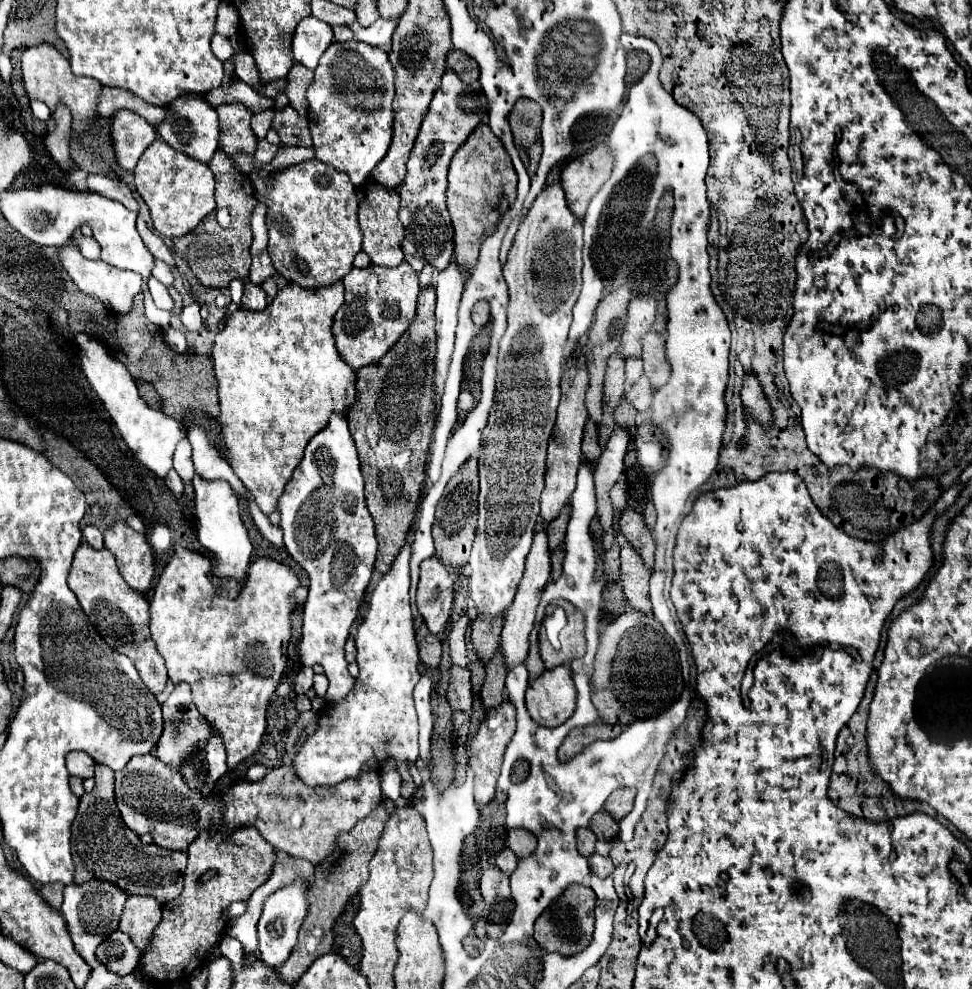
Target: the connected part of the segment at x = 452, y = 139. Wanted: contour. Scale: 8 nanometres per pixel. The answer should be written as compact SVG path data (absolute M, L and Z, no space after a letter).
M445 71L441 85L429 105L429 113L421 125L417 141L411 149L407 161L407 177L399 189L401 209L399 221L405 229L405 239L401 241L401 251L405 255L417 255L425 263L433 265L437 271L445 269L451 263L453 255L453 227L449 225L449 213L445 209L445 189L447 189L447 171L453 159L453 153L471 131L481 123L487 113L487 101L481 91L459 81L453 71Z

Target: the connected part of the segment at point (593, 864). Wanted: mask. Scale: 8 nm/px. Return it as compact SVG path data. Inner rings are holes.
M593 853L593 855L589 857L589 867L591 867L591 873L597 875L599 879L605 879L605 877L609 877L609 875L613 873L613 863L611 863L611 859L609 859L609 857L603 857L603 855L599 855L599 853Z

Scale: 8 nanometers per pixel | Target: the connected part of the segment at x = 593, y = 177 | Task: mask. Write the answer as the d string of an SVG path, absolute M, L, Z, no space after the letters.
M599 143L585 155L579 155L561 173L561 187L565 191L567 205L575 217L583 219L589 201L599 191L599 187L609 179L613 167L613 157L605 143Z

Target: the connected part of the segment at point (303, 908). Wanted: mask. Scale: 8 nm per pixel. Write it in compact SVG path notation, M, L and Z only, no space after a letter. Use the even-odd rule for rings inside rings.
M297 879L295 883L269 895L265 901L263 915L257 925L257 937L259 937L259 957L269 969L277 969L277 965L283 965L297 943L299 927L303 923L303 917L307 915L307 887L309 887L307 881Z

